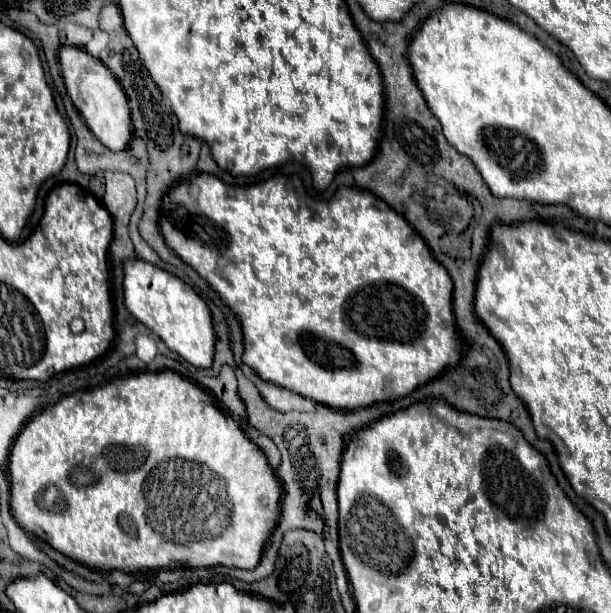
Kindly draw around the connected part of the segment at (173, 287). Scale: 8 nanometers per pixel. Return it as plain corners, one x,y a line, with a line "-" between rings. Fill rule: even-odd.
135,259
133,263
125,263
123,289
125,307
133,313
135,319
139,319
151,331
155,331
155,335
159,335
171,351
175,351
195,367
211,367
217,341
211,311
207,303
185,281
161,267

